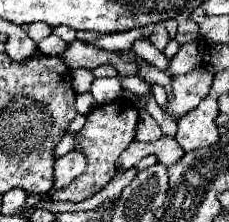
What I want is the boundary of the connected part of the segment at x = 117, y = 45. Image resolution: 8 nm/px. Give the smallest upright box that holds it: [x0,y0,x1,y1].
[77,27,151,51]

